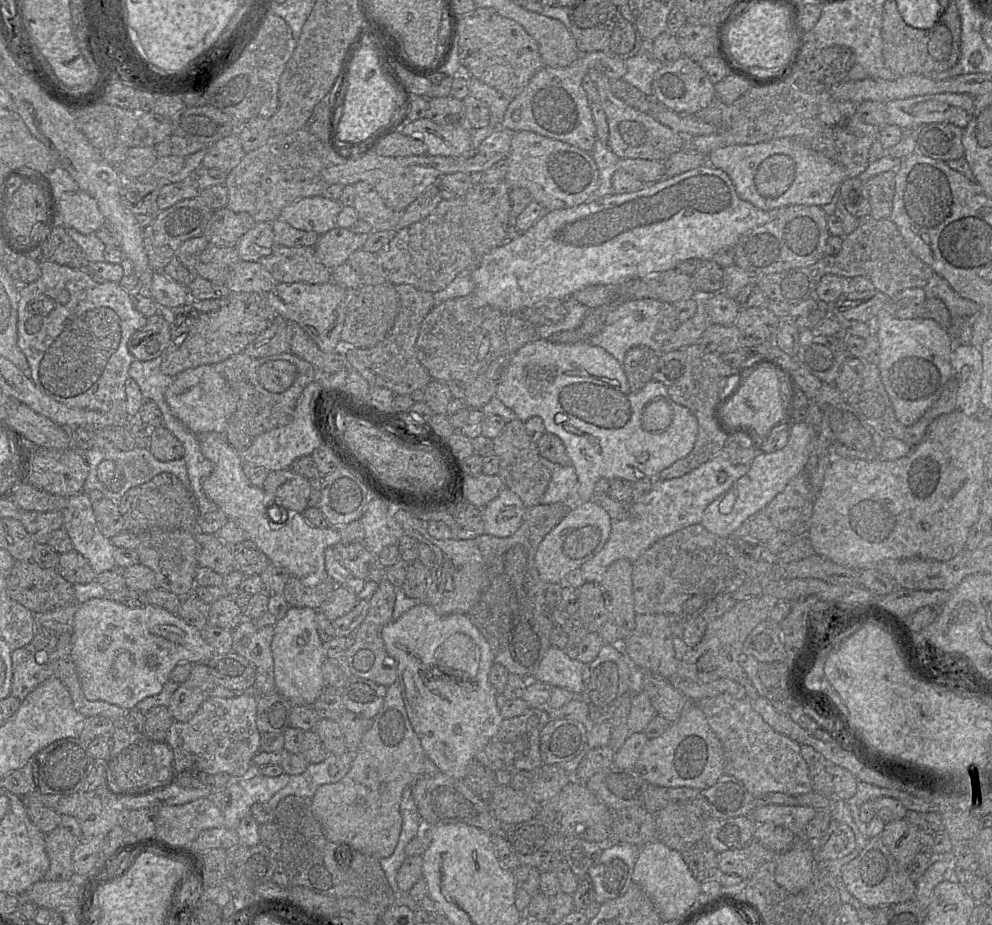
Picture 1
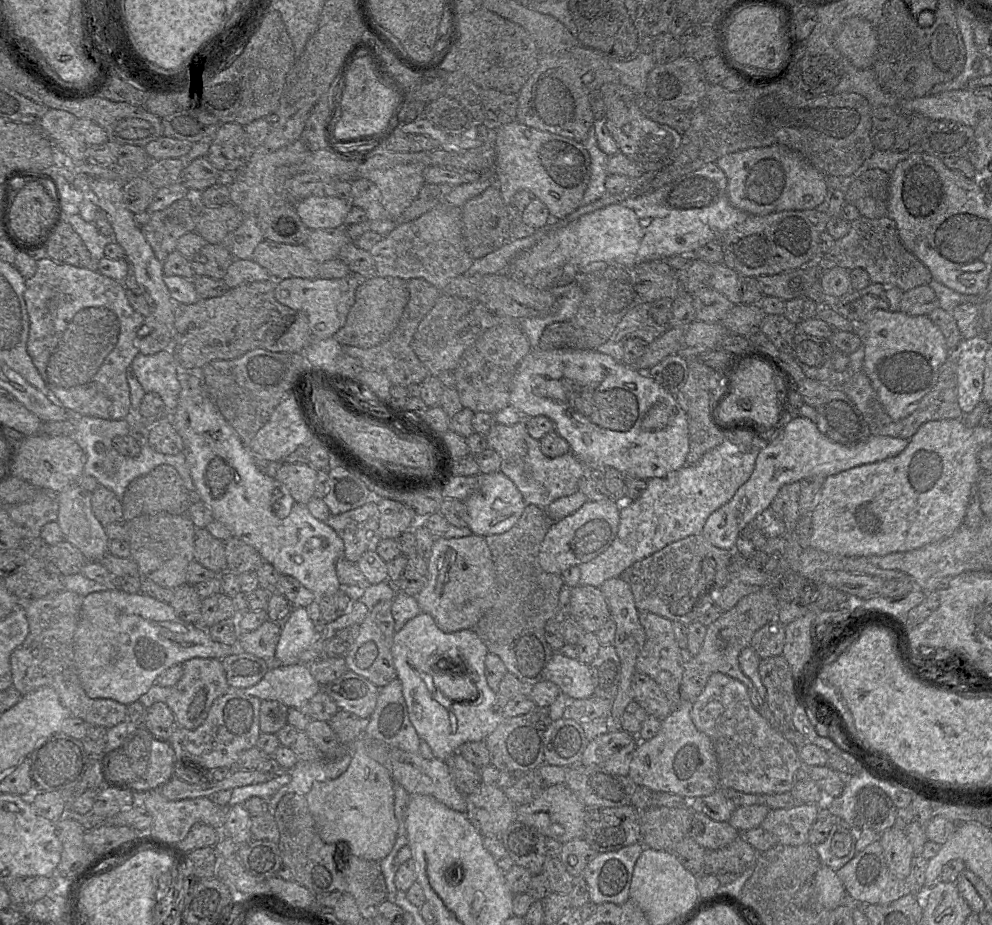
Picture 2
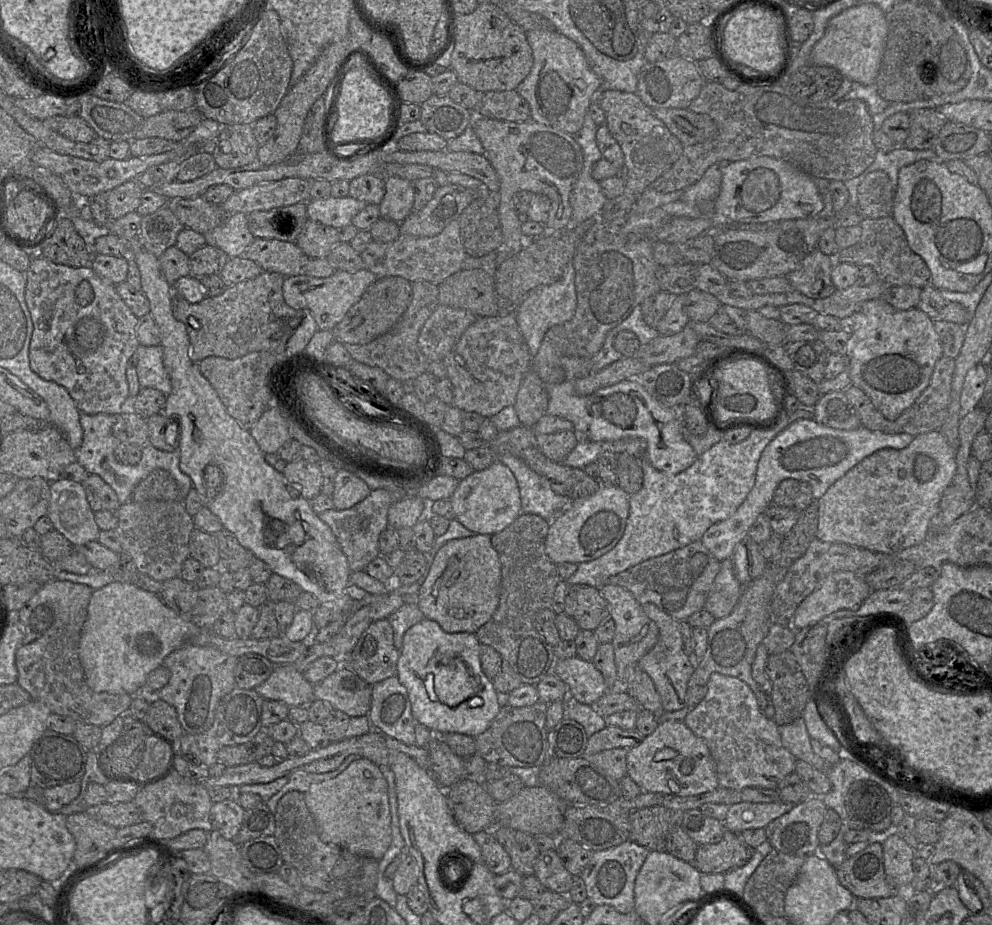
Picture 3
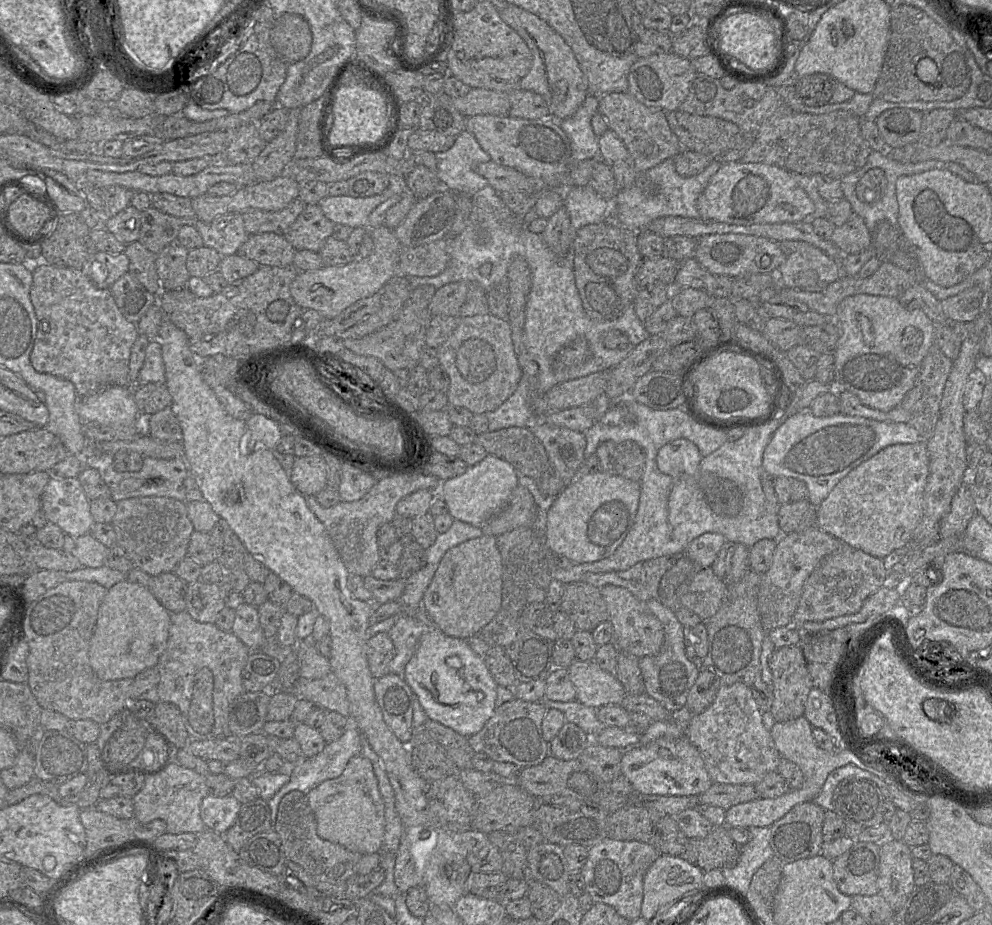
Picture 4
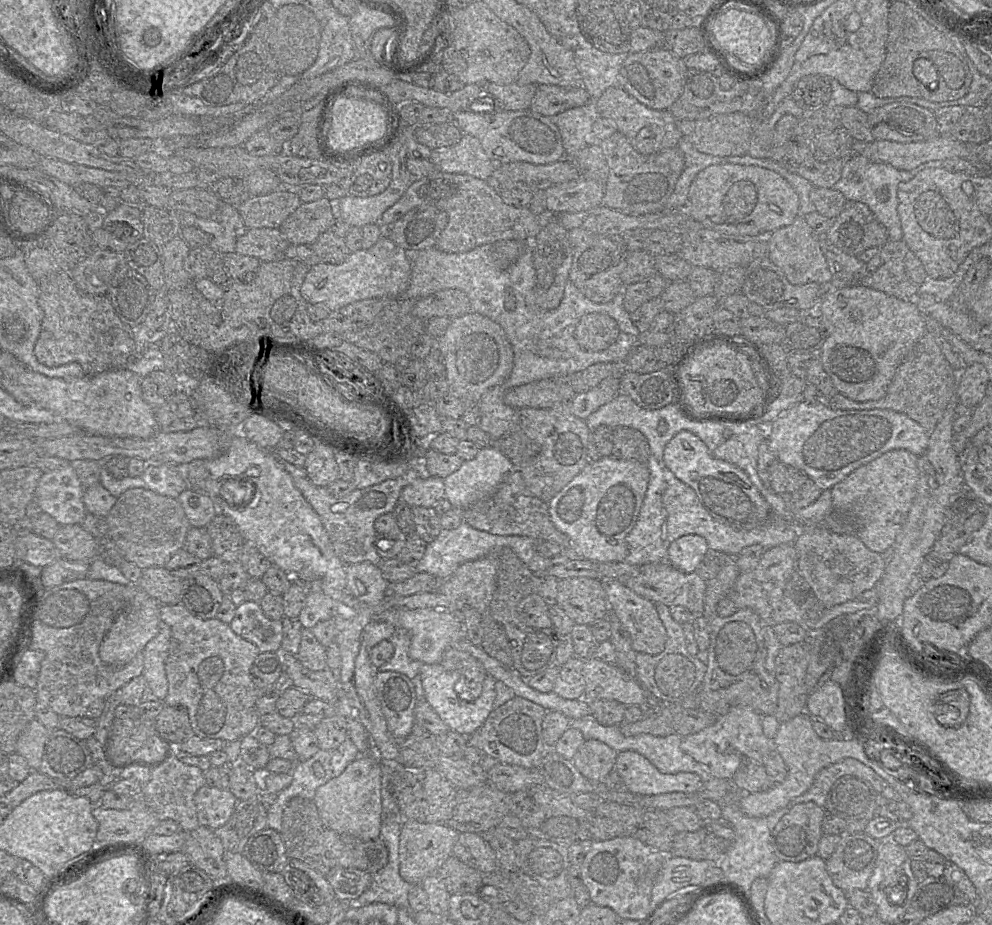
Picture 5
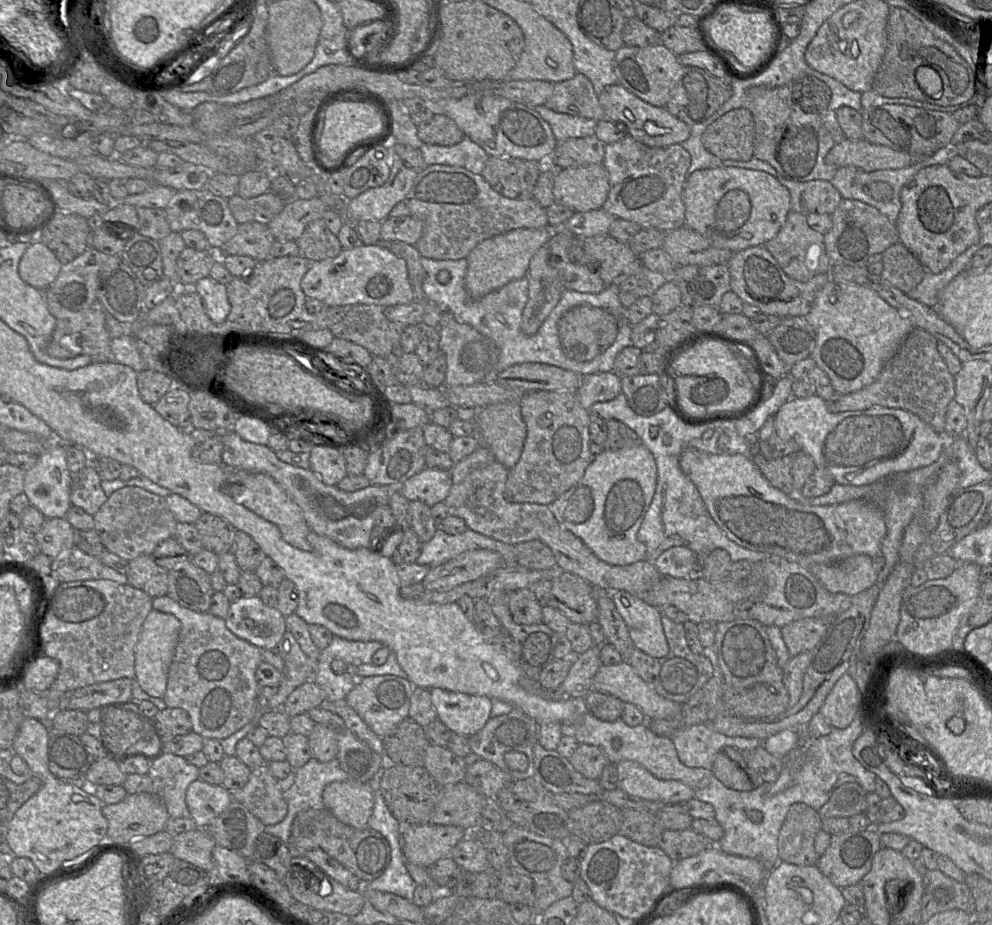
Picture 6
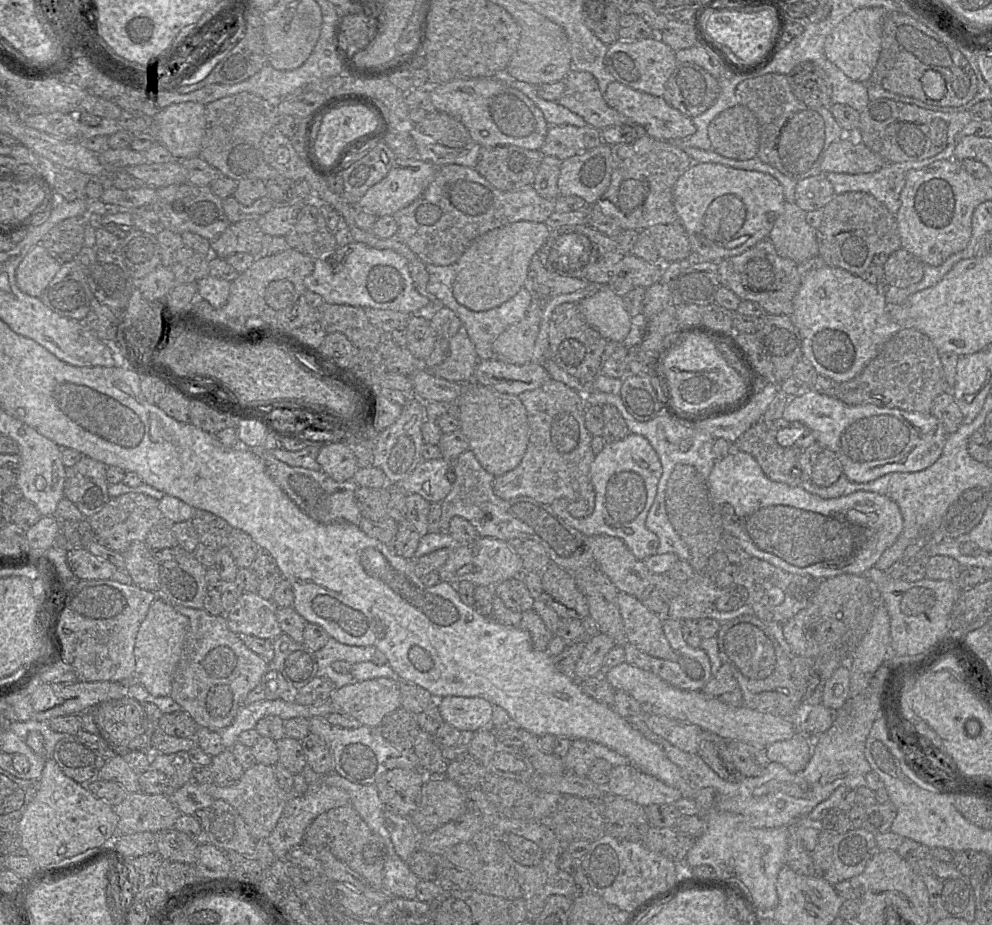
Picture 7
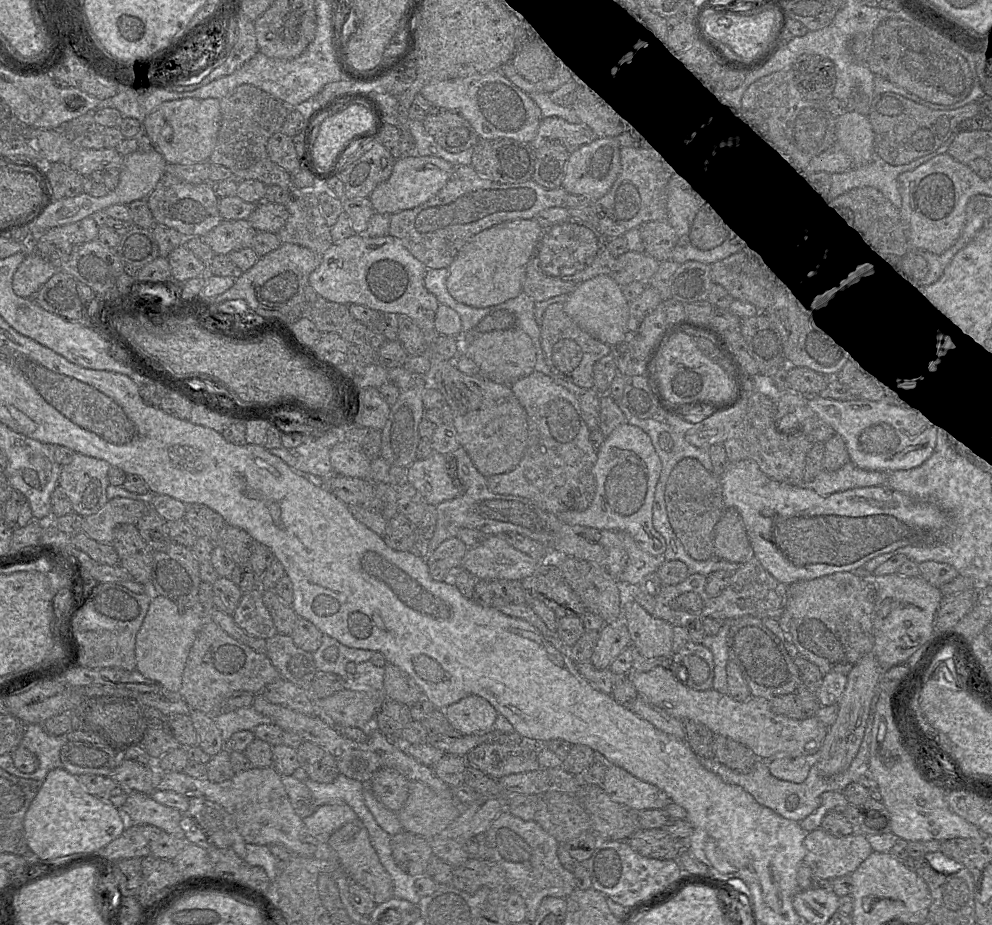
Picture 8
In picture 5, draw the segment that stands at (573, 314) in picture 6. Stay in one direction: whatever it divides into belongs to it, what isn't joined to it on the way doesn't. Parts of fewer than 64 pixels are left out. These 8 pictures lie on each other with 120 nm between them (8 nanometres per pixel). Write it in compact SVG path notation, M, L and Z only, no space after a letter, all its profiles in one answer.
M593 312L580 319L574 336L582 349L597 352L609 348L620 332L618 323L611 316Z

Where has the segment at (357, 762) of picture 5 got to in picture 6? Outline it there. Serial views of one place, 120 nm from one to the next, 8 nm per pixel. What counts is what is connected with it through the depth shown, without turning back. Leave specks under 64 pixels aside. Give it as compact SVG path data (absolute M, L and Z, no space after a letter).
M332 782L322 794L324 808L339 821L356 829L368 828L375 801L375 782Z

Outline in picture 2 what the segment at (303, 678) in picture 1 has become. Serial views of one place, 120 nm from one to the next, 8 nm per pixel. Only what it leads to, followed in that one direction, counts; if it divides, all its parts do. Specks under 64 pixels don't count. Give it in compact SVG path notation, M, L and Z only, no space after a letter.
M295 608L281 629L276 662L281 666L299 663L301 653L317 639L318 633L305 608Z

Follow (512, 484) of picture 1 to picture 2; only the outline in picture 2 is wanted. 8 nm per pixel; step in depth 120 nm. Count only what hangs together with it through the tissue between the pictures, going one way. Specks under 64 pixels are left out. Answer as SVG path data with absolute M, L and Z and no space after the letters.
M526 420L507 426L496 423L486 435L488 448L497 452L503 462L523 462L527 455Z

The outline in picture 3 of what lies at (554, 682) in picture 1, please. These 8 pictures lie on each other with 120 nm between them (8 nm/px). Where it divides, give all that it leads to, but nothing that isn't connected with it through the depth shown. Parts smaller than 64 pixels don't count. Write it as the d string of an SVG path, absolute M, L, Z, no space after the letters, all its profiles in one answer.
M577 656L557 660L553 674L567 685L568 697L582 704L594 706L609 691L602 673L593 662Z

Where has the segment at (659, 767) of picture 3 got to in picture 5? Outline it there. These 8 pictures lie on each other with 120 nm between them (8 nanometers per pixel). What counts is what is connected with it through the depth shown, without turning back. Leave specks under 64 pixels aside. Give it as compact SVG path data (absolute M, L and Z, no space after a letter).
M635 751L619 752L615 771L624 781L627 791L643 797L673 792L692 793L703 787L699 775L692 772L661 773L647 758Z

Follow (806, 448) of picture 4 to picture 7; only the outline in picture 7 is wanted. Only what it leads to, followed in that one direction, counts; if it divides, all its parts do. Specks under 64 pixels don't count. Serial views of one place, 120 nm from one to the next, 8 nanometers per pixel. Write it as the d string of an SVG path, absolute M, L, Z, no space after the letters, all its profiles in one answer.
M805 388L801 394L797 396L792 396L791 400L786 405L783 415L783 419L789 422L800 422L805 427L811 429L815 434L815 441L822 447L822 449L827 449L833 452L842 466L842 473L852 482L856 483L865 483L873 481L881 476L884 476L889 473L894 472L917 472L926 469L931 466L941 455L943 447L947 439L947 432L943 424L934 417L931 413L919 413L906 411L899 408L887 408L879 407L873 404L864 404L864 405L847 405L837 397L830 397L824 394L821 394L814 390L813 388Z

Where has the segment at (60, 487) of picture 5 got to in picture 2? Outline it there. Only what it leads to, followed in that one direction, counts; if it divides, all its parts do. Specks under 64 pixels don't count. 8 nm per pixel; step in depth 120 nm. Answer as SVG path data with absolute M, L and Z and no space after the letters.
M76 484L59 492L57 523L64 539L82 552L86 562L100 562L108 553L109 539L92 511L91 495Z

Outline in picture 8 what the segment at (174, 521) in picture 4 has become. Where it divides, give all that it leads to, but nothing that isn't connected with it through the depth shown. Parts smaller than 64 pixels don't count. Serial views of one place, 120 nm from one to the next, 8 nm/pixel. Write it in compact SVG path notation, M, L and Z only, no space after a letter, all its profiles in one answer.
M113 498L96 513L83 518L83 532L99 543L112 544L115 528L121 524L136 525L148 507L143 501Z

